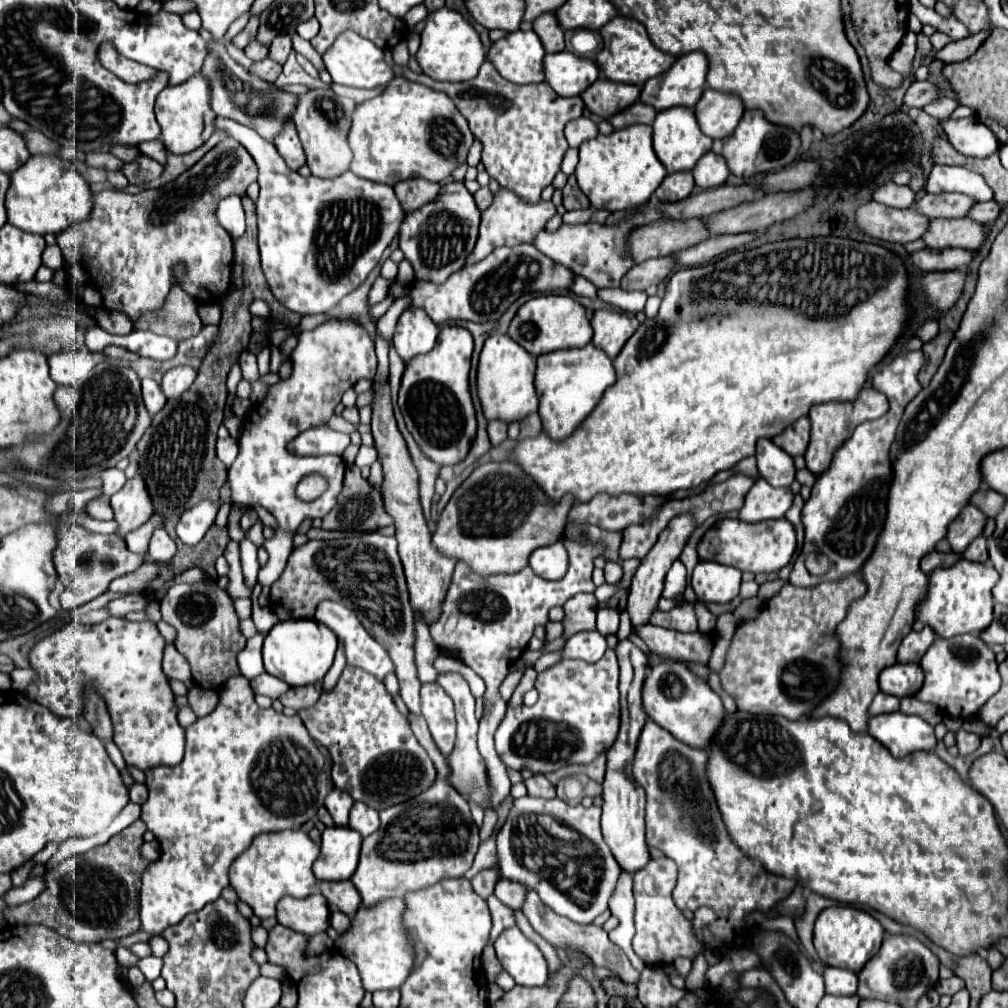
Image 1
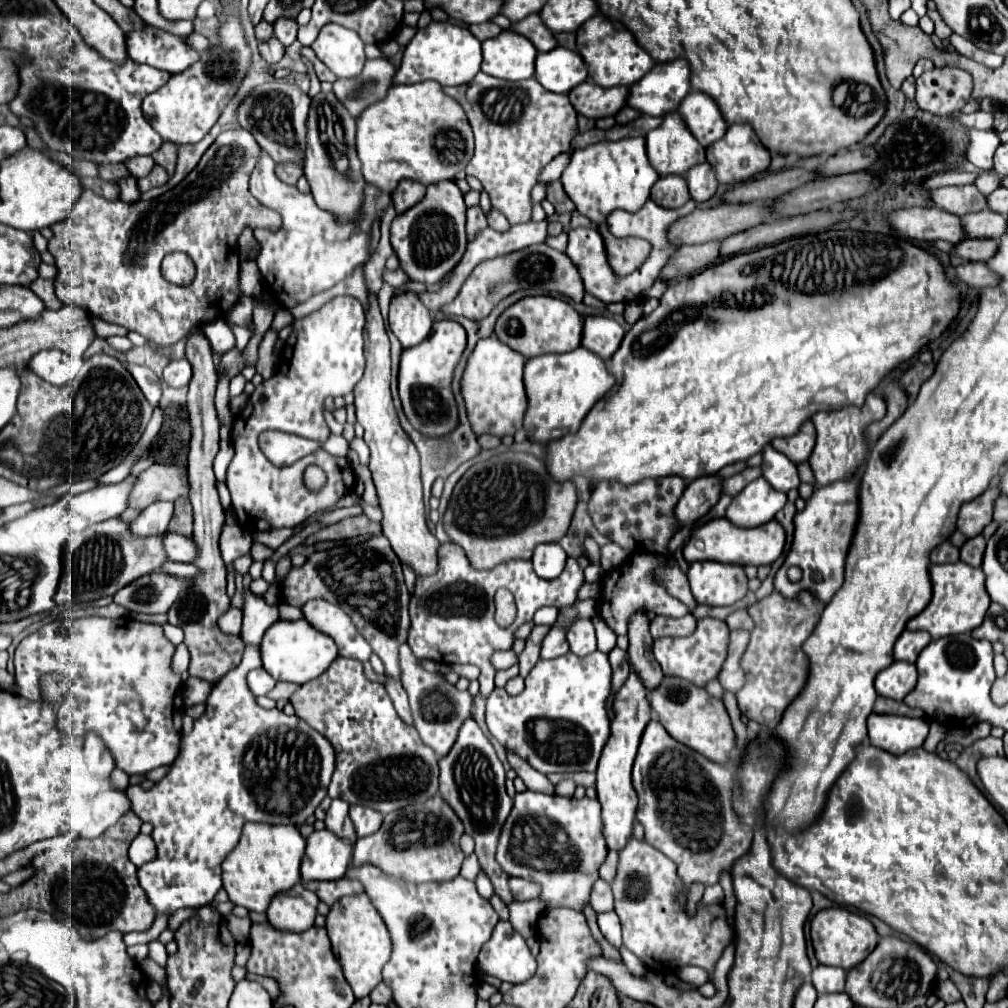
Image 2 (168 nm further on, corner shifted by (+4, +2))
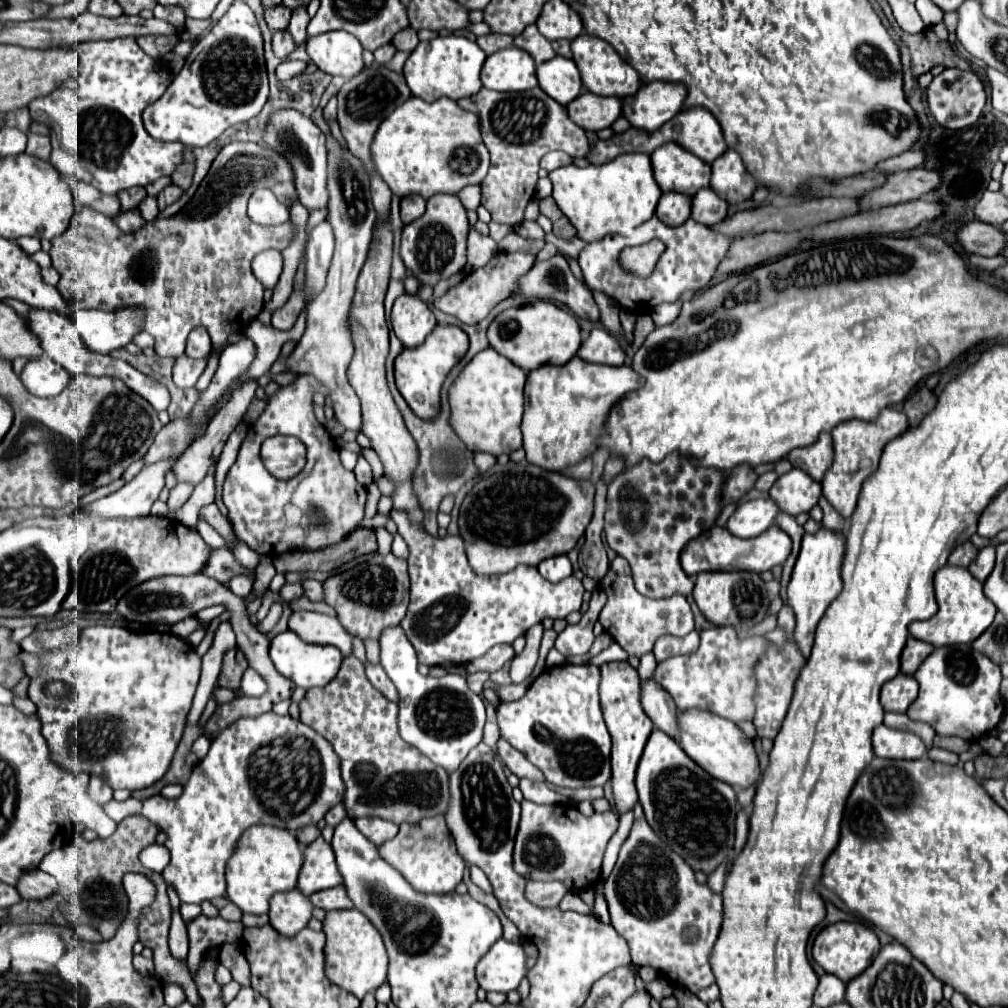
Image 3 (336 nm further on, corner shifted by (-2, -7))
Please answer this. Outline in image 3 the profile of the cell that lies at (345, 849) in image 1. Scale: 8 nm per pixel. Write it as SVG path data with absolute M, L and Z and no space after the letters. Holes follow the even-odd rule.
M318 837L304 849L304 865L298 875L298 889L304 895L312 895L336 885L342 885L342 875L338 873L332 845Z

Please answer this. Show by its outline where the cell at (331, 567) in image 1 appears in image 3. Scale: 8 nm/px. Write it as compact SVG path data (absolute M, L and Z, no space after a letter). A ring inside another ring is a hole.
M372 553L366 561L360 561L352 569L330 575L324 581L324 603L334 607L344 629L362 641L378 641L382 629L400 625L408 609L408 593L408 565L404 559L398 559L392 553Z

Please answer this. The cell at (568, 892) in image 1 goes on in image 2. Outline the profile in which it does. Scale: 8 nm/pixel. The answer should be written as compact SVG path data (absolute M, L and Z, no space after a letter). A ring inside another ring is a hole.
M526 790L526 792L516 794L514 808L502 828L496 860L506 874L526 878L526 880L528 878L536 880L542 886L540 898L548 902L548 908L550 906L568 906L568 908L582 910L584 904L590 900L592 884L598 880L598 868L608 854L602 828L604 828L604 824L602 824L598 800L590 800L590 798L576 800L576 798L564 798L564 796L556 796L556 794L548 796L542 792Z

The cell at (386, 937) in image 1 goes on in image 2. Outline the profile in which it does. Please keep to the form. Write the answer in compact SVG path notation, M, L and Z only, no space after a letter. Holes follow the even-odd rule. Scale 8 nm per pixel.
M358 894L338 900L326 916L326 930L332 940L332 952L334 956L338 956L344 978L352 986L354 996L368 996L370 990L382 982L382 968L392 952L390 934L384 926L384 920L370 904L370 898L366 894Z

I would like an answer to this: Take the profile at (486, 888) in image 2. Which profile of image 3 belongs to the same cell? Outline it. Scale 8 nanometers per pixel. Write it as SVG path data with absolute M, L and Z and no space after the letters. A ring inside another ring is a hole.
M470 867L470 879L472 879L472 883L474 885L478 885L484 893L492 893L492 885L490 885L490 881L488 881L488 877L484 875L484 871L482 869L478 869L478 867Z

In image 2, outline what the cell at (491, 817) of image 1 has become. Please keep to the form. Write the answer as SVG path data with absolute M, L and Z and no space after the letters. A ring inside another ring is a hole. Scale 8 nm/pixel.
M472 854L472 856L468 856L468 858L464 860L462 870L460 870L460 876L464 876L466 880L474 880L474 878L478 876L478 872L480 872L480 864L478 864L476 856Z

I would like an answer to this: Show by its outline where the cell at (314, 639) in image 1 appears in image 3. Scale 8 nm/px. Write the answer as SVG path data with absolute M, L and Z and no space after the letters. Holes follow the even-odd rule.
M284 631L270 641L270 659L276 671L286 679L290 679L296 687L312 689L312 687L324 687L336 677L342 663L342 653L332 645L310 645L302 641L294 631Z

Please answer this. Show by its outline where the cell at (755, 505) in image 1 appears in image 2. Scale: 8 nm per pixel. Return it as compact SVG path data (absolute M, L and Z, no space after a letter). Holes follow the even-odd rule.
M764 478L748 484L726 510L726 518L736 526L760 526L770 522L786 504L786 494L770 488Z

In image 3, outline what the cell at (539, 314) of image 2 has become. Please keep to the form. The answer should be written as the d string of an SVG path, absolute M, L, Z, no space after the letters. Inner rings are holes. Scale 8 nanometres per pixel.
M532 301L522 307L512 307L502 311L488 327L490 347L508 357L512 363L524 371L534 371L542 365L564 365L568 363L580 347L580 325L568 311L556 307L548 301Z

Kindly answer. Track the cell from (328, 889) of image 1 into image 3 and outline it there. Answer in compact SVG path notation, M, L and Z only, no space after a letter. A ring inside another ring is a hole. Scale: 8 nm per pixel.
M342 885L332 887L332 889L324 889L318 891L314 895L310 895L310 901L314 903L314 907L320 907L324 911L332 911L332 909L352 909L352 901L346 895L346 889Z

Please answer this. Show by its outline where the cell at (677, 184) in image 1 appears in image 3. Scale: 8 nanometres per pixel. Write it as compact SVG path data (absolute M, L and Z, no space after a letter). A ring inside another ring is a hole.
M664 193L658 201L656 215L660 221L664 221L670 227L682 225L690 217L690 197L684 193Z

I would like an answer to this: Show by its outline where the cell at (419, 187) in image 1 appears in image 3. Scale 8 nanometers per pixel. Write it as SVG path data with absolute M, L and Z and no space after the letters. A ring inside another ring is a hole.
M406 195L400 201L400 217L404 223L412 223L426 211L426 199L420 195Z

